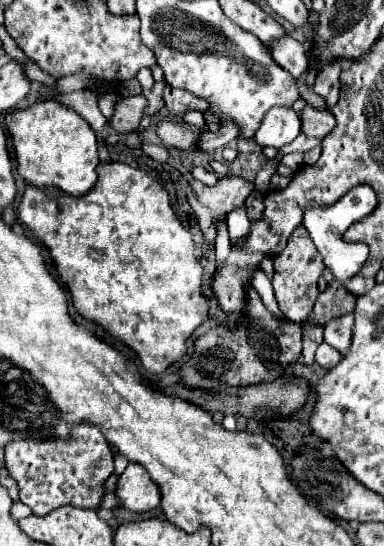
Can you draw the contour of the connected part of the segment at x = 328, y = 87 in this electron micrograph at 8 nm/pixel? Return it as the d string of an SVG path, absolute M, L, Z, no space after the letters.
M328 65L326 69L322 69L322 73L316 75L314 93L324 97L326 109L332 109L336 105L336 101L338 101L338 95L340 95L340 81L338 81L340 71L342 71L342 65Z

